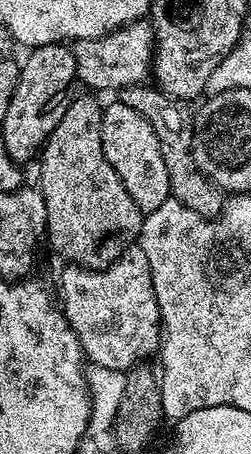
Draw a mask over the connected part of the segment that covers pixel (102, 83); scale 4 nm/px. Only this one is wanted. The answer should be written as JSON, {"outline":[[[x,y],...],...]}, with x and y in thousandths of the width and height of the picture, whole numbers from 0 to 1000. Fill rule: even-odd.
{"outline":[[[574,40],[438,70],[430,79],[382,88],[319,88],[295,99],[291,112],[307,137],[299,163],[311,183],[331,183],[347,192],[335,196],[378,207],[458,207],[522,185],[562,185],[590,174],[618,121],[618,70],[598,42]]]}

